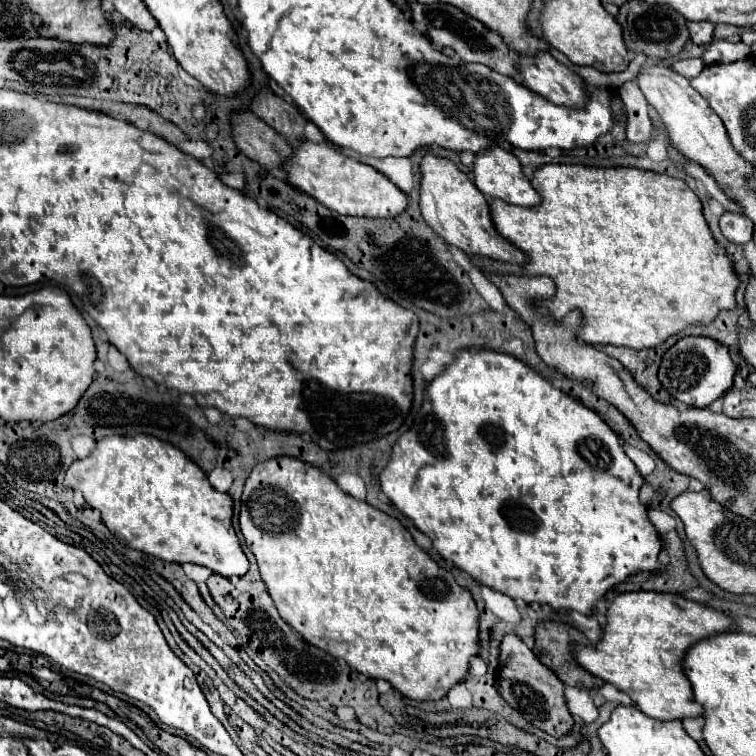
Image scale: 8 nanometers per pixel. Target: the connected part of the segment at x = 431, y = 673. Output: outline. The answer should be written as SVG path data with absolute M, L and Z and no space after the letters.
M286 455L268 459L264 463L258 463L252 469L252 473L250 473L250 477L244 485L242 507L240 507L240 531L246 539L248 549L254 553L254 557L258 561L260 575L264 579L266 587L268 587L270 597L276 603L276 609L278 609L280 617L284 621L288 621L310 645L330 653L336 659L344 659L358 673L364 673L372 679L388 681L406 699L414 699L414 701L438 701L454 685L458 685L460 681L464 681L468 677L470 659L474 655L478 655L478 649L480 649L480 637L478 637L478 615L480 613L476 609L476 603L474 603L470 591L460 587L450 571L438 567L430 559L428 553L418 549L412 535L394 517L388 517L386 513L374 509L372 505L368 505L364 501L358 501L352 495L344 493L336 485L336 481L330 479L328 475L322 475L322 471L318 467L312 467L312 465L308 465L300 459L286 457Z

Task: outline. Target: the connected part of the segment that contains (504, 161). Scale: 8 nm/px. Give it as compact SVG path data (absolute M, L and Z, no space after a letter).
M492 147L492 149L476 155L472 173L474 173L476 187L490 199L502 199L506 203L522 205L522 207L536 207L542 203L542 197L534 191L534 187L530 185L530 179L524 175L520 161L502 147Z

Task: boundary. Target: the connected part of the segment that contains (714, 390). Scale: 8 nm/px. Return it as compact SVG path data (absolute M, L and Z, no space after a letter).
M684 337L664 353L658 379L676 401L690 407L708 407L732 387L734 373L736 365L730 359L726 345L708 337Z

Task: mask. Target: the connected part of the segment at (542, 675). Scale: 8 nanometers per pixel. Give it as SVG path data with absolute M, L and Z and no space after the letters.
M506 635L502 641L502 671L500 671L500 695L504 701L514 707L528 723L536 729L552 737L564 737L574 727L574 717L566 707L564 697L564 683L550 671L546 665L538 661L538 657L524 645L522 639L516 635Z

